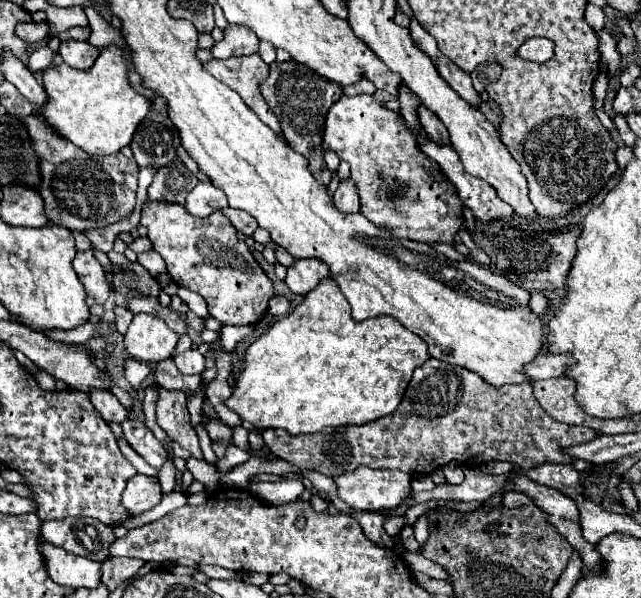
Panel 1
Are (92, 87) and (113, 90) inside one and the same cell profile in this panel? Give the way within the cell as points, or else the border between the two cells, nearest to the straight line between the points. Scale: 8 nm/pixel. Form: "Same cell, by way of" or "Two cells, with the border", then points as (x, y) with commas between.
Same cell, by way of (103, 90)

